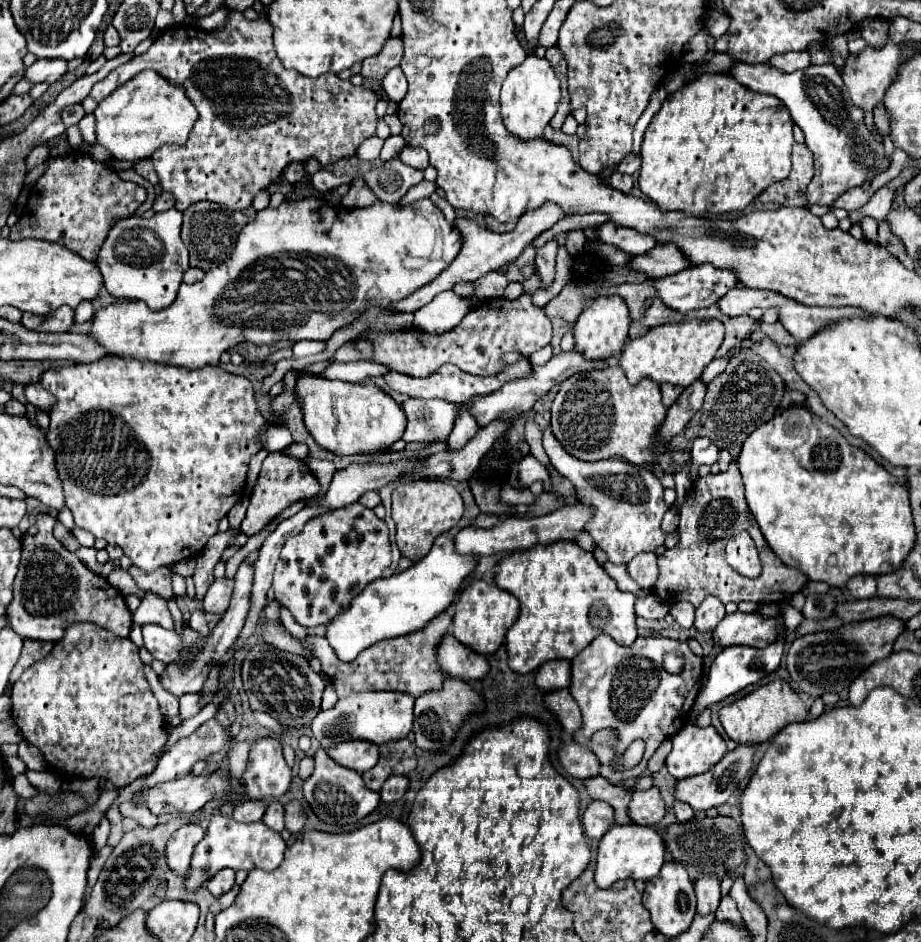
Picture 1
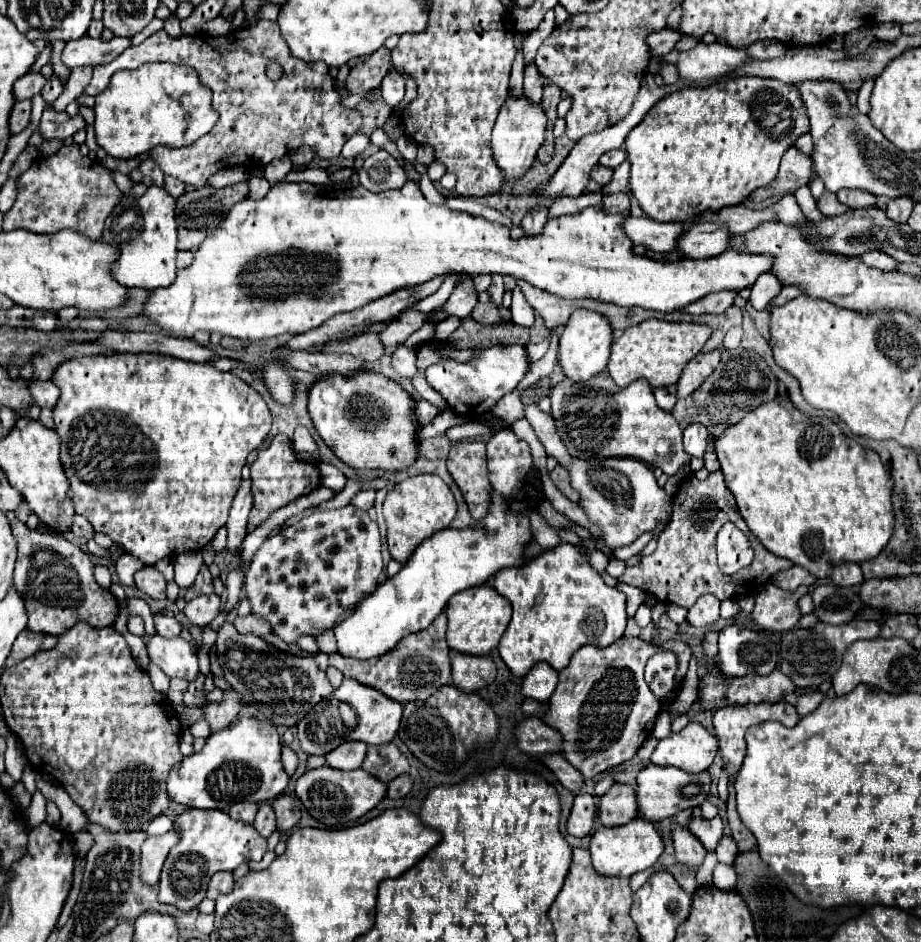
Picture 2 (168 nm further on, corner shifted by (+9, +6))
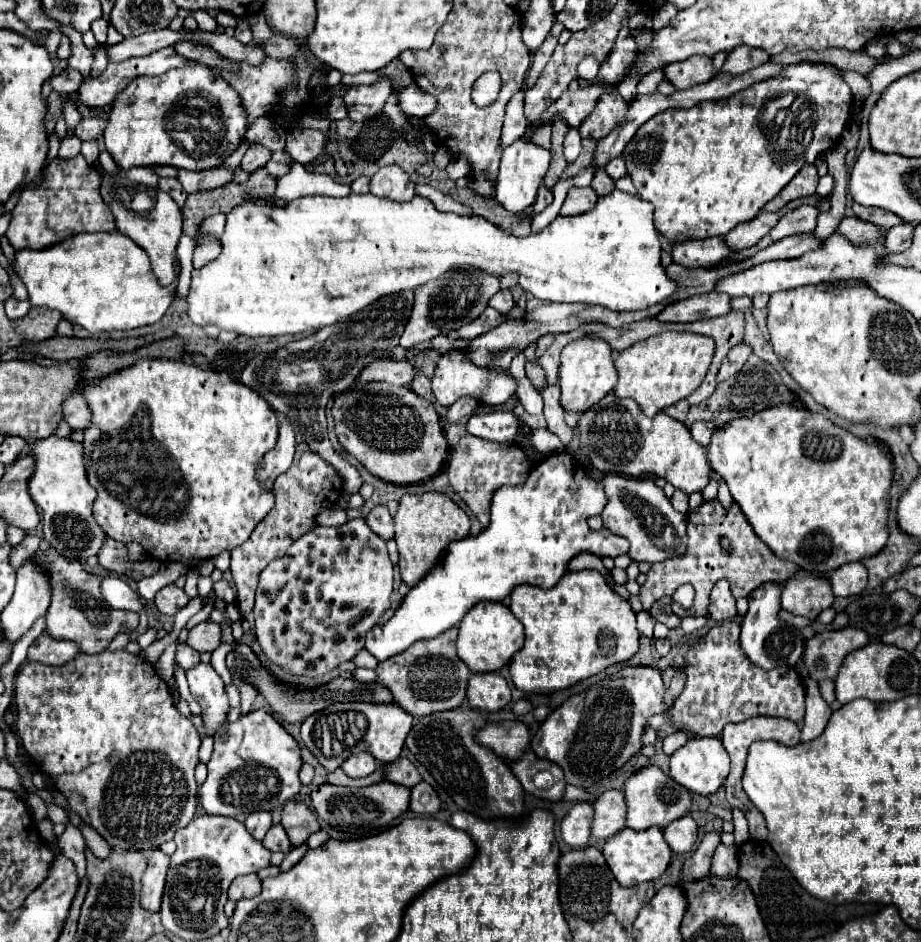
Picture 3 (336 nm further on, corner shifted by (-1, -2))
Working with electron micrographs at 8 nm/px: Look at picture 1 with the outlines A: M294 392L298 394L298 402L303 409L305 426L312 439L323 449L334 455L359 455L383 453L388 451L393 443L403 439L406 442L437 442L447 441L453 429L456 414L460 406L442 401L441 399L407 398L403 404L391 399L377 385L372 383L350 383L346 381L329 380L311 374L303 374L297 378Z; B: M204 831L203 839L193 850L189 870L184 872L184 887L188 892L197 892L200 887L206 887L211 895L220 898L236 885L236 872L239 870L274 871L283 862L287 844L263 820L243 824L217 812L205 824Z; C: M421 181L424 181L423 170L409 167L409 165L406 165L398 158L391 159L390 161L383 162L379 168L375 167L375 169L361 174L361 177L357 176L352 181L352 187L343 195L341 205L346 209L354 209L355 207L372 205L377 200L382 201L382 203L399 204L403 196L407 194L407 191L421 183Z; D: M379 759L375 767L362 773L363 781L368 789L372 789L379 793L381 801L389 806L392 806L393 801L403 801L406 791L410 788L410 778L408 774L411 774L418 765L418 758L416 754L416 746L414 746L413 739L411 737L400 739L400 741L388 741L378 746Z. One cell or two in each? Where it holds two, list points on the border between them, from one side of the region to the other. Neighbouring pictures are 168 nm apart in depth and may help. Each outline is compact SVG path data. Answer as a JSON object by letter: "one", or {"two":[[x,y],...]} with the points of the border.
{"A":{"two":[[402,405],[406,420],[402,438]]},"B":{"two":[[235,872],[228,867],[222,868],[205,884],[206,886]]},"C":{"two":[[362,177],[366,186],[378,199]]},"D":{"two":[[407,775],[391,775],[377,791]]}}

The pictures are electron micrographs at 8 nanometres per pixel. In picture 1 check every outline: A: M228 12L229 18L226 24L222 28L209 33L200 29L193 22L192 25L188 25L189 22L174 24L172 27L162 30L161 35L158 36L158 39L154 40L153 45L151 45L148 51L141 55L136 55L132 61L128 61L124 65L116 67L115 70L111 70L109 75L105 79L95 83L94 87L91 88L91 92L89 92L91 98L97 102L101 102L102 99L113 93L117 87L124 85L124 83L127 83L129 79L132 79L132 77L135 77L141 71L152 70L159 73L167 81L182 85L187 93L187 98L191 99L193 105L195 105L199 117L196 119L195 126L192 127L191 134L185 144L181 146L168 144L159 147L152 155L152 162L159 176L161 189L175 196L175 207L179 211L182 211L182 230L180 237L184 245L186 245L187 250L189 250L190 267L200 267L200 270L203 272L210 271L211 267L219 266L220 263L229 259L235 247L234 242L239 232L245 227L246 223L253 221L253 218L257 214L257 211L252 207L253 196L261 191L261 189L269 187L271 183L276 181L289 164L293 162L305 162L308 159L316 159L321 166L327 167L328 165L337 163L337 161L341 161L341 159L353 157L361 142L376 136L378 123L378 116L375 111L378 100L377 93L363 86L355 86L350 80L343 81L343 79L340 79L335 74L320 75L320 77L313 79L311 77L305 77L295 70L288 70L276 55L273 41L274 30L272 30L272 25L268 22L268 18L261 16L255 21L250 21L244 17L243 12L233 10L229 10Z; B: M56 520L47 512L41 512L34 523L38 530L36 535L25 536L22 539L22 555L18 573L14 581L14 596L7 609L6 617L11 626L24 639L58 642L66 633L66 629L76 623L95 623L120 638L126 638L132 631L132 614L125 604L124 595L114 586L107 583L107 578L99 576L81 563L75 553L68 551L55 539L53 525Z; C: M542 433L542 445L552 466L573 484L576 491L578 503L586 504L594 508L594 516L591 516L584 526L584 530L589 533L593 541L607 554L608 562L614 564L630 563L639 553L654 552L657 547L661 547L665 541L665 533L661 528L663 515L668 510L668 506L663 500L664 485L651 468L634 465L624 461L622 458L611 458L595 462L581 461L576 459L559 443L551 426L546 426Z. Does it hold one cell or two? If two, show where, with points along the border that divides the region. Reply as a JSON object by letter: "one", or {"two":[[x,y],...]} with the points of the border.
{"A":{"two":[[251,206],[242,210],[234,210],[211,200],[199,200],[193,202],[182,211]]},"B":"one","C":"one"}

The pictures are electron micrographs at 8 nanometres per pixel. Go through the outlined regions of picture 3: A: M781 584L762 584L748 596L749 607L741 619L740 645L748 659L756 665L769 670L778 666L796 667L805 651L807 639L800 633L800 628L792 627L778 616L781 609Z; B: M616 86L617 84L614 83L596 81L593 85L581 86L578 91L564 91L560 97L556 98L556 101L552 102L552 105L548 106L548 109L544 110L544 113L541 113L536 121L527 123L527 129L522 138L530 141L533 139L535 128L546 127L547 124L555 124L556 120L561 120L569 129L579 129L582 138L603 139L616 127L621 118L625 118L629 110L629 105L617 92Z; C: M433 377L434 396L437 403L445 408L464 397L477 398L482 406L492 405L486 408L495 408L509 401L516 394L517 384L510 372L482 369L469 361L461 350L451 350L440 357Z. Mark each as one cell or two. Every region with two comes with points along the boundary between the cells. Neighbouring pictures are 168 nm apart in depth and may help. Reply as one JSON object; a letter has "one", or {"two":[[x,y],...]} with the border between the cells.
{"A":"one","B":{"two":[[616,92],[607,91],[579,128]]},"C":"one"}

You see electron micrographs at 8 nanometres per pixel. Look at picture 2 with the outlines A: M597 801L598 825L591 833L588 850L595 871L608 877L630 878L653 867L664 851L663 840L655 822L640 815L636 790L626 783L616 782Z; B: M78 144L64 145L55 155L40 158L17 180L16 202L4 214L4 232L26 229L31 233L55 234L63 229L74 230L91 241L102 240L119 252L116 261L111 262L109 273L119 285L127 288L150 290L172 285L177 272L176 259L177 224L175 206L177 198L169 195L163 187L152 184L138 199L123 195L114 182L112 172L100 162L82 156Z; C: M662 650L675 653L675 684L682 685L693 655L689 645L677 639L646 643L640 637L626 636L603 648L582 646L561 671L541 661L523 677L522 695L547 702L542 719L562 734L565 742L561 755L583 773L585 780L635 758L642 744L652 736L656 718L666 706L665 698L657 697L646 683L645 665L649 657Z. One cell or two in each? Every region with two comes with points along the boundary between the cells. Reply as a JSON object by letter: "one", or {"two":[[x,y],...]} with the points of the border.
{"A":{"two":[[639,816],[623,824],[598,825]]},"B":{"two":[[124,195],[121,201],[105,218],[100,239]]},"C":{"two":[[557,672],[557,681],[547,702]]}}

